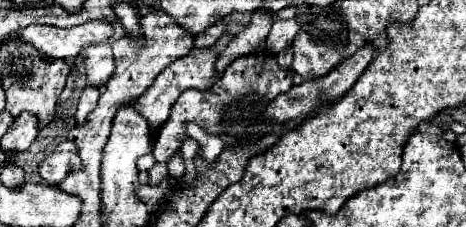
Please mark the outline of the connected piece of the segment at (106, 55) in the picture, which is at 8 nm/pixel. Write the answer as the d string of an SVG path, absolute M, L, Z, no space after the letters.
M98 43L90 45L82 51L84 55L84 65L86 65L86 79L90 85L102 87L106 81L112 77L116 65L114 65L114 55L112 47L108 43Z

